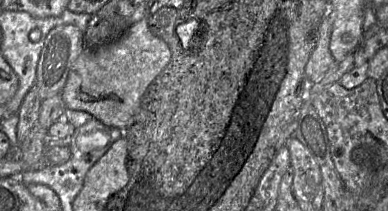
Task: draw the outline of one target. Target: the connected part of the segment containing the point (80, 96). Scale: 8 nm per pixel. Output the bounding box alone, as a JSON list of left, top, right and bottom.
[61,18,170,131]

